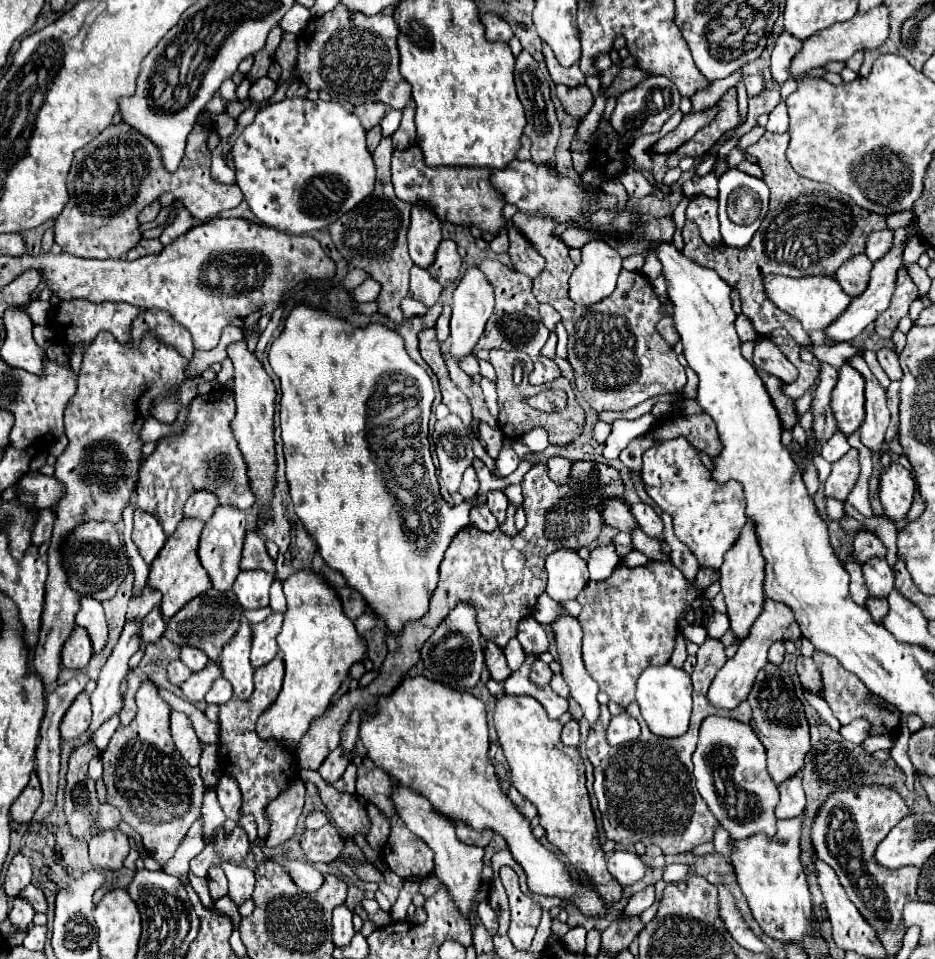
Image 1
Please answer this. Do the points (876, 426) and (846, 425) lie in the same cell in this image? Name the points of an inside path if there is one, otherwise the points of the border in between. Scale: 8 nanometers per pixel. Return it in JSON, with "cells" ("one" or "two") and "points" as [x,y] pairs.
{"cells":"two","points":[[848,362],[851,364],[851,367],[856,368],[862,374],[865,380],[865,420],[862,422],[858,432]]}

